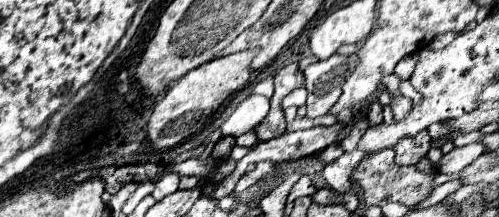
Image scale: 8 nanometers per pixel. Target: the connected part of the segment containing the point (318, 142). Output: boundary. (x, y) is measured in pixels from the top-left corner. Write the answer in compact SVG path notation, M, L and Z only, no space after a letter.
M333 124L333 126L315 126L315 128L309 128L309 130L301 130L301 132L285 132L285 134L279 136L279 138L267 140L267 142L259 142L253 150L249 150L249 152L247 152L247 154L235 164L235 170L233 170L227 178L223 178L221 182L215 182L215 188L213 188L213 192L209 194L209 198L211 198L211 200L221 200L221 198L229 196L229 194L233 192L237 180L245 174L245 170L247 170L249 164L257 164L259 160L269 160L269 162L275 164L275 162L285 162L285 160L305 158L305 156L311 156L311 154L321 152L321 150L323 150L325 146L329 146L329 144L337 144L337 142L341 142L347 134L349 134L349 130L347 130L345 126L341 126L341 124Z

